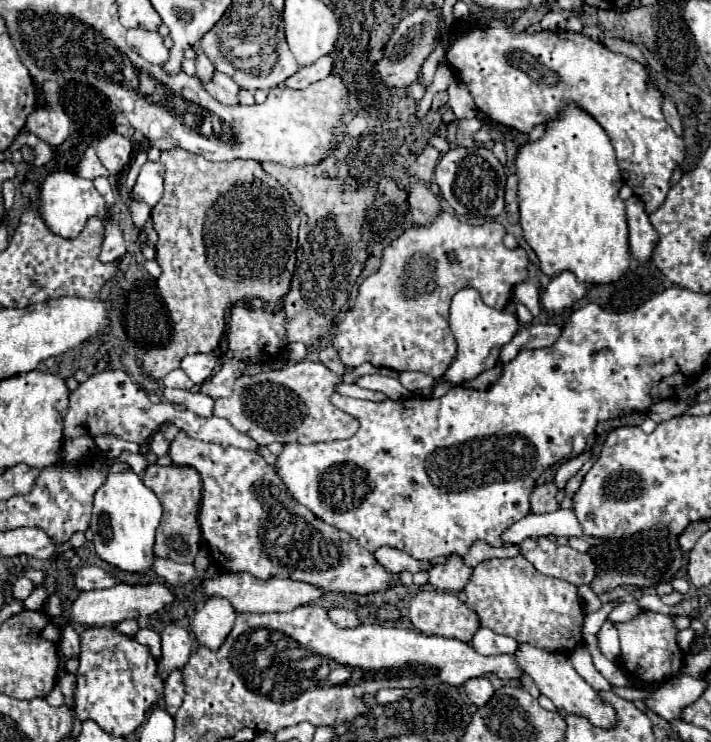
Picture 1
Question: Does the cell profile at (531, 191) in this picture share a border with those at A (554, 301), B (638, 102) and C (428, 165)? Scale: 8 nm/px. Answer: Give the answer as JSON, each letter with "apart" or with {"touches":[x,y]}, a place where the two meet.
{"A":{"touches":[571,273]},"B":{"touches":[601,127]},"C":"apart"}

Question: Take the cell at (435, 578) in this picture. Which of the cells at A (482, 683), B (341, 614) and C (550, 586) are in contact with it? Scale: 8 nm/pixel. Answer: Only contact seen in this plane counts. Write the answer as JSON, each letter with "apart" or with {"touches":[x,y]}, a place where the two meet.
{"A":"apart","B":"apart","C":{"touches":[469,579]}}

